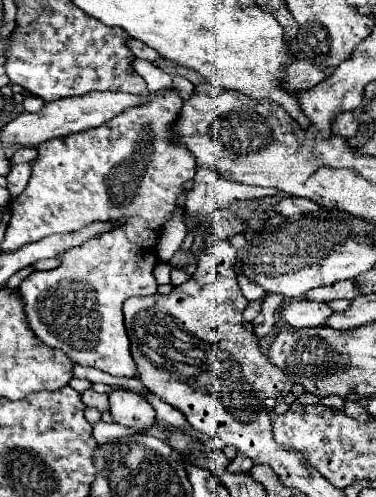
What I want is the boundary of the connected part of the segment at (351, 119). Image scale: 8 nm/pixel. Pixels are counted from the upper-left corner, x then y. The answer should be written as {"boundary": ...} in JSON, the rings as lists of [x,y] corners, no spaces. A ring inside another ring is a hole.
{"boundary":[[[343,113],[333,121],[333,133],[339,133],[343,137],[353,137],[357,133],[359,122],[353,113]]]}

